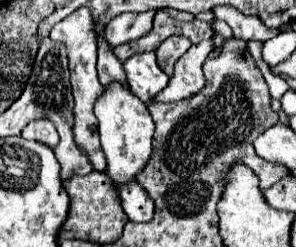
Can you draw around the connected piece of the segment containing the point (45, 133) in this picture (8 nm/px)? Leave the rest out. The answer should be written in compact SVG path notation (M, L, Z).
M41 119L41 121L33 121L33 123L29 123L29 125L23 129L23 137L25 137L25 139L39 141L39 143L45 143L45 145L51 147L51 149L59 143L57 129L55 129L53 123L49 123L47 119Z

